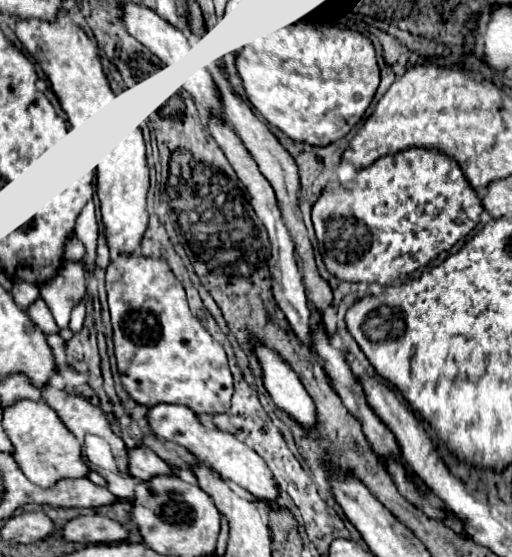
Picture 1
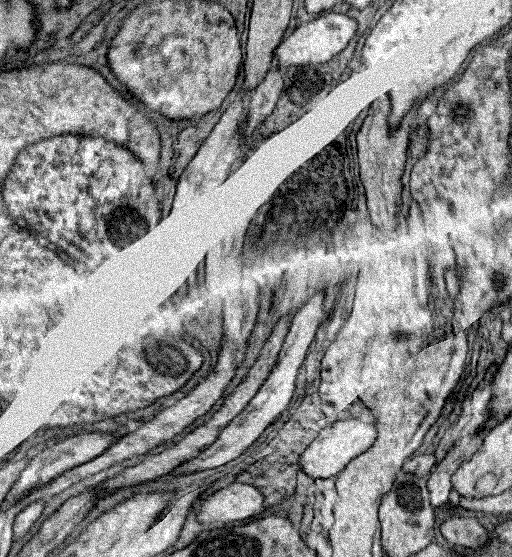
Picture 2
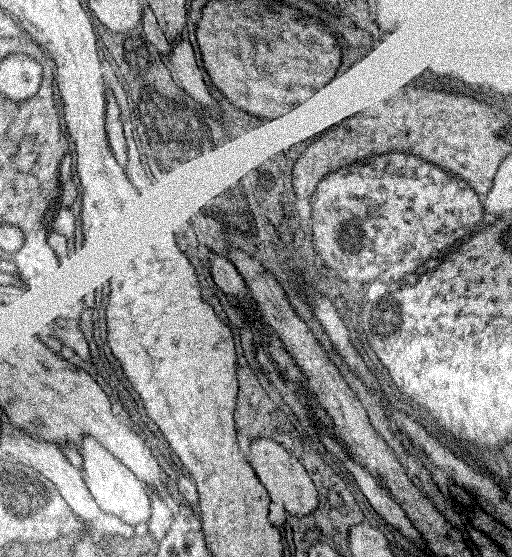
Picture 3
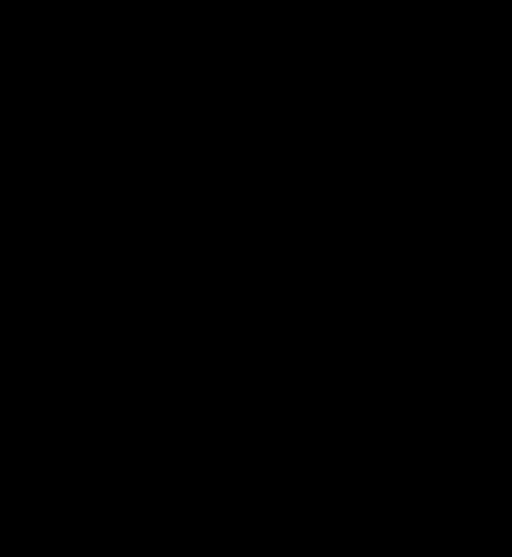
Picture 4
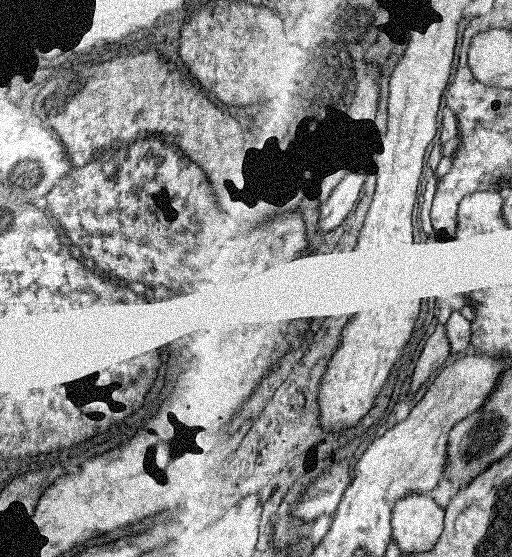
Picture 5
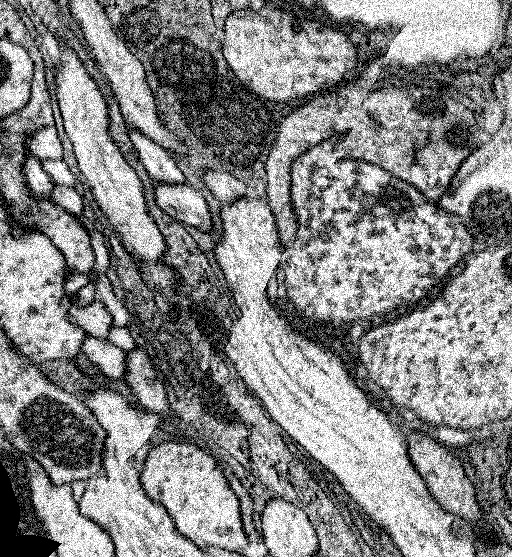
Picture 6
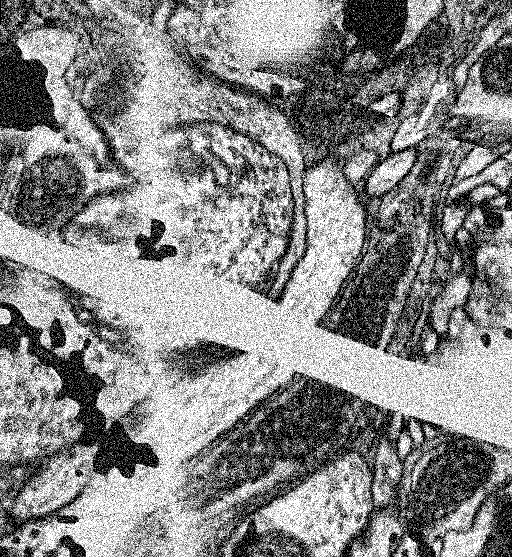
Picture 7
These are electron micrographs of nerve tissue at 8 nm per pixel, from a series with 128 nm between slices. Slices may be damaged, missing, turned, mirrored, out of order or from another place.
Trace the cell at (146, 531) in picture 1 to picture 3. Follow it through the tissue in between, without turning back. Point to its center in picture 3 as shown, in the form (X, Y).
(183, 549)

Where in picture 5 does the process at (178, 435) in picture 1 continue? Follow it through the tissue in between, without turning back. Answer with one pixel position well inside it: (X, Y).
(228, 547)

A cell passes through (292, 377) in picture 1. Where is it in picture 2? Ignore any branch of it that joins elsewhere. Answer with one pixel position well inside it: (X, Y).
(273, 398)

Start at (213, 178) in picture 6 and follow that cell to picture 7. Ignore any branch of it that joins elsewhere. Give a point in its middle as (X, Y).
(362, 162)

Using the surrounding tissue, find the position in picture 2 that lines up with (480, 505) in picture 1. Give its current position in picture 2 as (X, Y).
(61, 448)

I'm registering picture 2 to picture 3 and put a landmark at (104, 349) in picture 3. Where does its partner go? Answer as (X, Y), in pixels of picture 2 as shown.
(473, 349)

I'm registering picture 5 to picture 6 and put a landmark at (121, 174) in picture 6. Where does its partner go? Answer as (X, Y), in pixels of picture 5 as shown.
(399, 142)

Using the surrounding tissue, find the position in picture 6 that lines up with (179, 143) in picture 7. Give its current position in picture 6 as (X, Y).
(369, 182)

